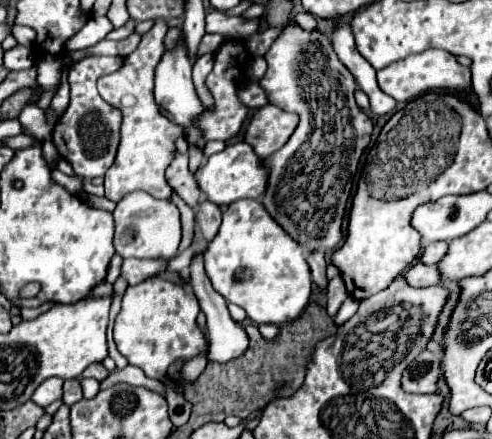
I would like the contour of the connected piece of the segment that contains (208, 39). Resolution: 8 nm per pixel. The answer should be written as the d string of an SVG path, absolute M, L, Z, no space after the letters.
M205 35L203 41L199 43L197 57L201 57L201 55L207 53L207 51L215 51L215 49L219 49L221 43L223 43L223 37L221 37L221 35Z

